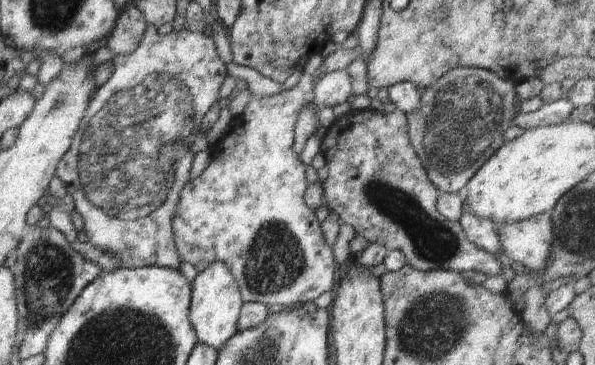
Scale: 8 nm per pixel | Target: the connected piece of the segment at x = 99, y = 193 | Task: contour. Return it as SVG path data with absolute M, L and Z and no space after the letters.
M148 24L142 41L132 53L117 55L112 59L115 71L113 71L108 81L100 86L90 98L84 119L81 121L81 126L79 126L77 132L73 135L71 148L57 163L54 175L63 182L67 194L72 196L75 210L83 217L87 238L103 252L114 252L114 255L117 255L121 259L121 267L135 268L155 265L177 270L182 260L178 255L174 242L172 220L173 217L177 216L180 192L184 183L189 180L191 163L196 156L191 151L191 144L194 140L194 135L200 130L203 116L205 116L205 113L217 100L220 100L221 85L227 76L227 71L226 64L217 55L217 48L212 37L206 36L203 32L192 32L186 28L178 32L171 31L168 34L161 35L157 29L157 26Z

